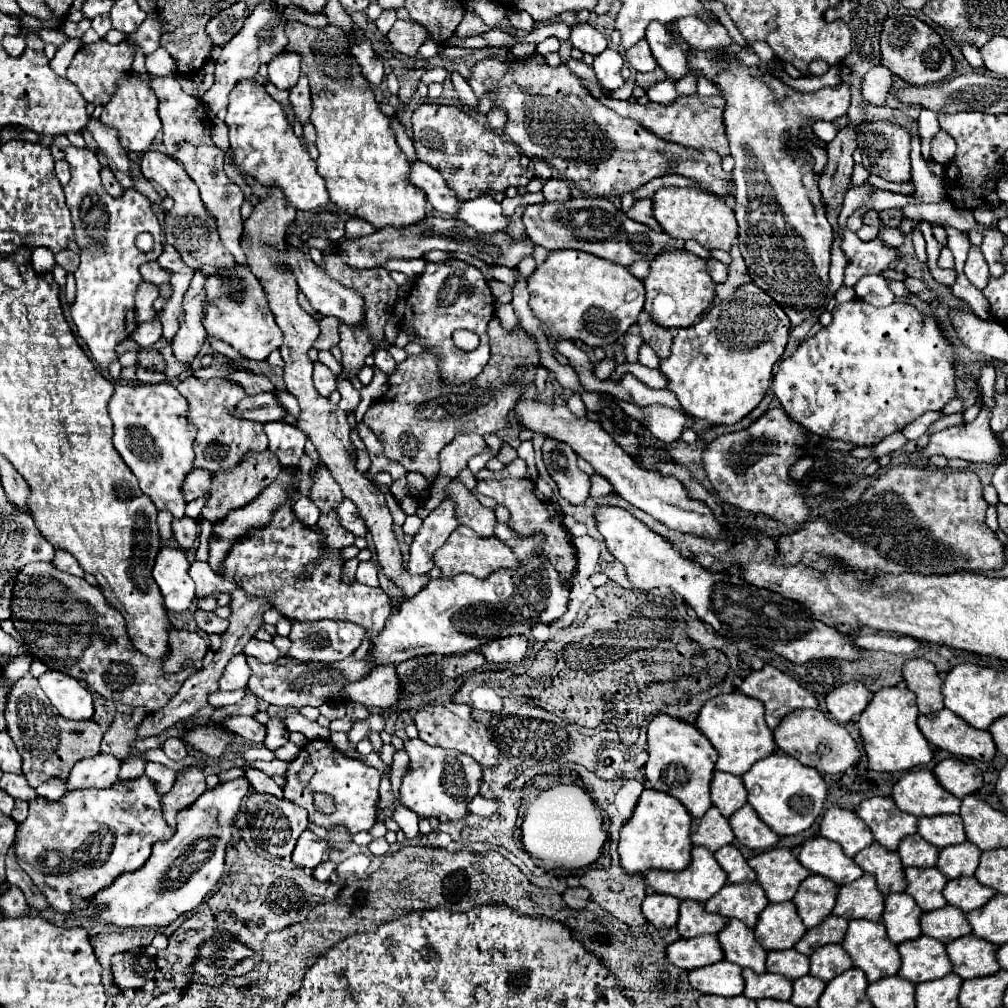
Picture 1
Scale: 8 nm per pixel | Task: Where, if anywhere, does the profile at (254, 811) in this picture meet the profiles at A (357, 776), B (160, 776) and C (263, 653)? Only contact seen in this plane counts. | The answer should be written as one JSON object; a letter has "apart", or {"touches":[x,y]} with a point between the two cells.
{"A":{"touches":[300,807]},"B":"apart","C":"apart"}

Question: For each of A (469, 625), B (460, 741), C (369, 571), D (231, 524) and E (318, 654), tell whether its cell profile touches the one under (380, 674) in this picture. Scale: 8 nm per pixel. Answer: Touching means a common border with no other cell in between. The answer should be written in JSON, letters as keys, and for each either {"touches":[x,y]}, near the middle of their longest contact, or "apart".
{"A":{"touches":[384,666]},"B":"apart","C":"apart","D":"apart","E":"apart"}

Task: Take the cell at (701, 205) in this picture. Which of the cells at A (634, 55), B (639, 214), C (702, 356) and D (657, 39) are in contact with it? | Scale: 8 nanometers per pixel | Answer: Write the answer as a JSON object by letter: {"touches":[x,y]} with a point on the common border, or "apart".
{"A":"apart","B":{"touches":[654,215]},"C":"apart","D":"apart"}

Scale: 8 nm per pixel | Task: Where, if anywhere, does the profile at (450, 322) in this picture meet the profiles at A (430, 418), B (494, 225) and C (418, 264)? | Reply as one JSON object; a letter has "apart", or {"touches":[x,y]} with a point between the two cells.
{"A":{"touches":[482,368]},"B":"apart","C":{"touches":[421,271]}}

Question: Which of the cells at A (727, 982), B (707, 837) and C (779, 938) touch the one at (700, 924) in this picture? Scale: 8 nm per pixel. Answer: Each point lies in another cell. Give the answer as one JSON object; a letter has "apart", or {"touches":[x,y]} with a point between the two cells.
{"A":"apart","B":"apart","C":"apart"}

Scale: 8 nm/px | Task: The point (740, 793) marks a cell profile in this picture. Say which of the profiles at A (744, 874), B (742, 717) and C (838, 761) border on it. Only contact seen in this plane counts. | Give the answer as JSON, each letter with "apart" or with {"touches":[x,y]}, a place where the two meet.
{"A":"apart","B":{"touches":[729,773]},"C":"apart"}

